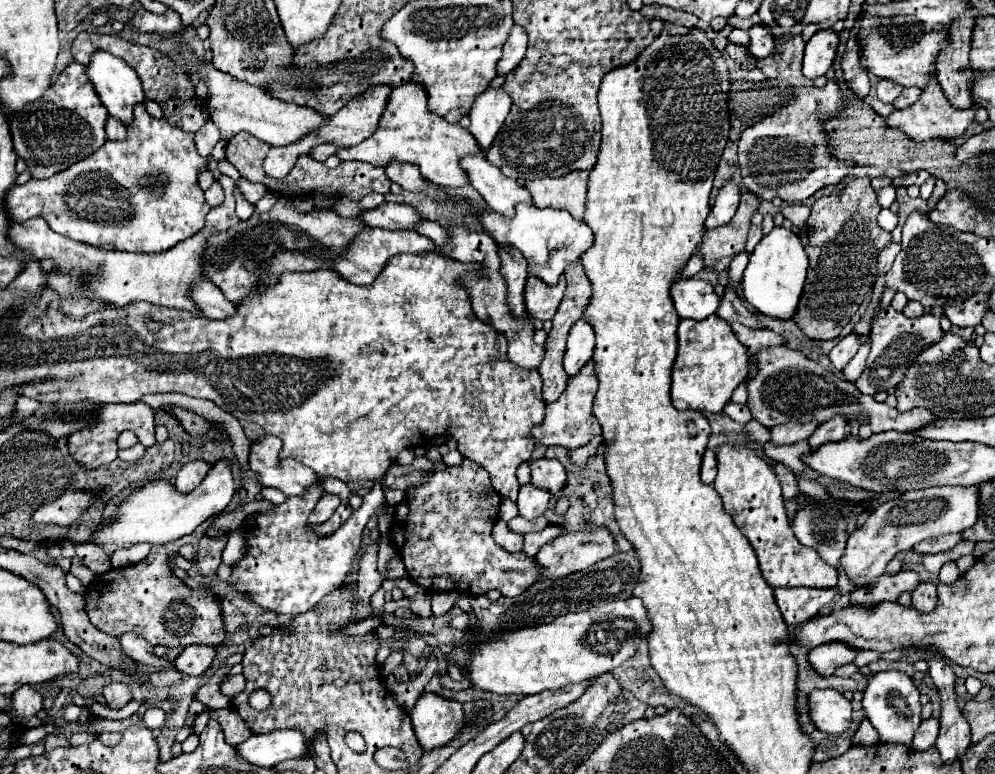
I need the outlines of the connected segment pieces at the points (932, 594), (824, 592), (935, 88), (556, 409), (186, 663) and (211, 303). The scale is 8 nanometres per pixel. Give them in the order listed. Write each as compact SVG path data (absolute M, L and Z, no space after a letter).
M922 582L914 592L912 592L912 608L920 614L932 612L936 608L936 586Z
M776 588L774 598L788 626L802 626L832 602L838 594L836 588Z
M930 80L928 86L922 90L922 96L912 106L894 110L886 122L890 128L902 130L916 142L930 140L930 138L958 138L968 128L968 124L974 120L976 110L978 110L976 104L972 104L972 108L966 108L966 110L952 108L952 104L948 104L948 100L944 100L944 92L940 92L940 84L936 84L936 80Z
M588 360L588 364L576 376L570 378L560 398L552 404L546 404L546 418L542 424L536 424L532 428L532 438L544 446L578 448L578 446L588 444L594 436L602 434L602 428L596 422L596 416L592 414L592 402L594 402L596 388L598 388L598 376L594 372L594 360Z
M188 646L184 648L184 652L176 658L176 670L188 676L198 676L202 672L206 672L206 668L212 664L216 656L216 648L212 646Z
M198 280L192 286L192 298L200 306L202 316L214 318L214 320L224 320L228 316L236 314L236 306L226 300L226 296L216 288L210 280Z

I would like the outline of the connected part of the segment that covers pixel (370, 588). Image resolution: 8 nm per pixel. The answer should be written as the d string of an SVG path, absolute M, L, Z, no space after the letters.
M372 542L360 558L360 568L358 568L358 578L356 578L354 622L362 622L370 618L372 614L370 596L380 588L380 582L384 580L376 568L376 548L378 548L378 542Z

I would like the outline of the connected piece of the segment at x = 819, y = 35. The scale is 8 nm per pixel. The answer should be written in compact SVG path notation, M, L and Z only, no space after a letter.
M830 28L818 30L806 44L802 74L810 80L824 76L834 62L836 48L838 48L838 34Z

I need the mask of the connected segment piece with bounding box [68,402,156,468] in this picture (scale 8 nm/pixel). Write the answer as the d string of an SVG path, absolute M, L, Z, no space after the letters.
M132 402L132 404L106 404L102 406L100 412L100 420L96 420L92 424L92 428L84 428L84 432L74 432L68 438L68 448L70 454L82 462L86 468L98 468L104 464L110 464L112 460L116 460L118 456L118 448L116 448L116 438L120 436L118 428L130 430L138 436L140 444L144 444L146 448L152 446L154 440L154 410L150 406L146 406L144 402Z

